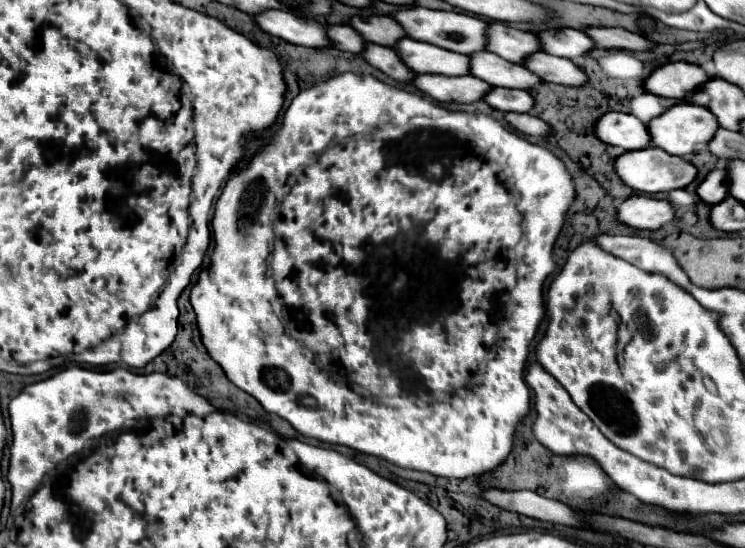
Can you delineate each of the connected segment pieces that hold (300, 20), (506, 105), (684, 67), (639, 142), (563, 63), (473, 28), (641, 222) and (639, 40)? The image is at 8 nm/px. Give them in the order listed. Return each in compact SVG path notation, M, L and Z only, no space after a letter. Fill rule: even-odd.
M262 11L260 15L252 15L264 31L276 35L288 43L302 47L328 47L328 37L324 25L314 19L306 19L300 15L292 15L288 11Z
M492 87L482 97L492 109L498 111L514 111L514 113L530 113L534 103L532 95L522 89L504 89L504 87Z
M666 63L646 77L644 89L658 97L682 99L684 95L696 91L708 79L710 77L698 65Z
M604 113L596 119L596 137L624 151L650 147L650 137L640 119L628 113Z
M542 51L540 55L532 55L532 59L524 63L524 67L528 67L528 71L532 71L534 75L538 75L542 81L548 81L548 83L560 83L570 87L578 87L586 83L584 71L576 67L572 61L564 57L554 57Z
M416 5L394 11L390 17L396 19L396 23L400 23L404 31L408 31L408 37L416 41L436 43L436 47L444 47L448 51L456 51L464 55L470 55L474 51L484 51L484 41L486 41L484 35L486 35L488 23L482 19L476 19L464 13L454 13L454 11L432 11L432 9L424 9Z
M632 195L616 209L618 221L634 229L656 231L674 219L674 209L668 201L658 201L644 195Z
M586 27L582 29L596 47L602 49L628 49L628 51L646 51L652 47L652 43L638 33L630 33L626 29L614 29L614 27Z

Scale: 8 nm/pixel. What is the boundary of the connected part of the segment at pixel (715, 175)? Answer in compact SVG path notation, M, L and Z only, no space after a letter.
M714 169L710 171L704 181L696 187L696 195L708 203L708 205L714 205L714 203L720 203L726 195L728 195L728 187L726 187L726 175L722 169Z

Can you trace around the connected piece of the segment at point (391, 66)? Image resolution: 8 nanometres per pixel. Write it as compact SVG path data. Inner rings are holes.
M368 43L368 47L364 47L364 55L360 55L360 57L366 59L366 63L370 63L372 67L376 67L382 73L386 73L388 77L392 77L394 81L406 83L414 77L414 73L398 59L398 55L392 47Z

